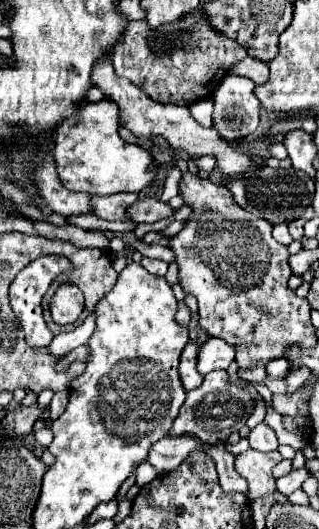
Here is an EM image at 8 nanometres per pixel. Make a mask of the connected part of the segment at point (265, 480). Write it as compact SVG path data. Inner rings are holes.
M249 449L249 451L235 457L235 471L243 479L247 479L251 501L265 497L265 495L271 495L275 491L275 479L271 475L271 469L281 459L283 457L279 455L279 451L261 453L261 451L255 451L255 449Z

